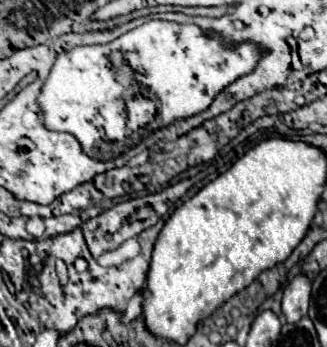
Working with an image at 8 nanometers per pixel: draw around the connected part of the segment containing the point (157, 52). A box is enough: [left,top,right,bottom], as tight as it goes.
[38,20,260,160]

